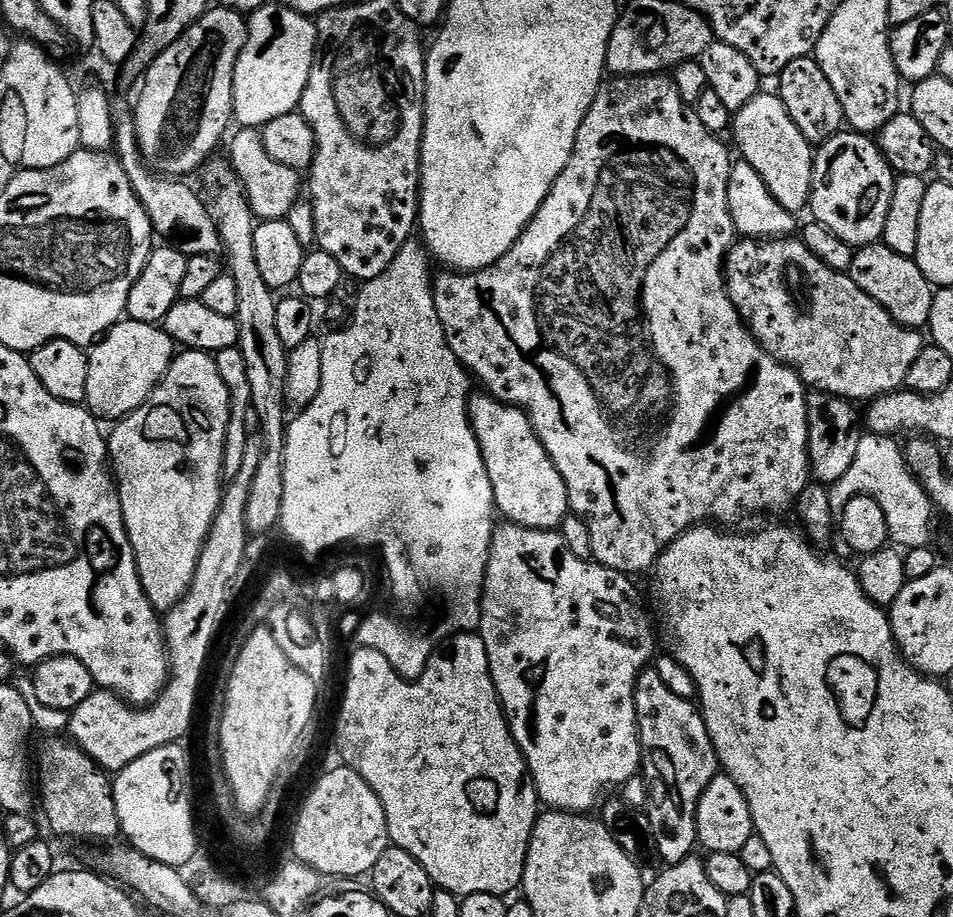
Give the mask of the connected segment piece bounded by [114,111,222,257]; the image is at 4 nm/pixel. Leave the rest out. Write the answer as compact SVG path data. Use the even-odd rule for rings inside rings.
M115 113L116 118L116 143L115 155L121 166L126 170L142 206L152 223L153 233L160 236L165 245L177 248L183 256L214 256L219 257L222 252L220 236L216 233L216 226L212 223L212 216L208 213L207 203L202 199L201 193L196 192L180 178L165 178L154 174L147 167L144 157L140 154L140 144L136 141L136 121L133 113Z

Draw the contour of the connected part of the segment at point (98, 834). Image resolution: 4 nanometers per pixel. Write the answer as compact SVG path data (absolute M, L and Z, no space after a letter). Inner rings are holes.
M50 736L38 750L38 798L51 830L64 838L106 842L119 837L111 779L67 737Z

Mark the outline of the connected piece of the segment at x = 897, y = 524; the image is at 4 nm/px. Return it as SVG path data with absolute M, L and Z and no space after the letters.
M861 435L858 442L858 451L850 470L838 478L828 488L830 506L833 513L840 514L852 498L869 496L878 502L885 514L885 523L888 525L888 535L893 545L901 549L926 548L932 540L932 512L934 505L928 493L924 491L919 480L912 474L908 466L905 449L899 439L891 436Z

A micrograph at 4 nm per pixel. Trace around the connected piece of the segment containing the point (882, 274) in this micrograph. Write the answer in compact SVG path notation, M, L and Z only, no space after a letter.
M883 242L866 244L853 255L850 275L858 287L866 290L866 294L870 294L870 298L874 298L874 302L881 304L904 328L920 330L927 325L930 318L934 286L928 281L926 274L922 274L922 270L916 265L913 257L894 254L894 250L887 248Z

